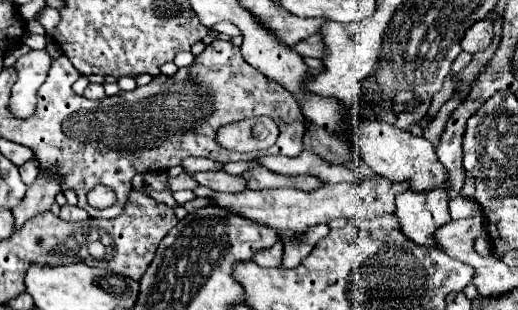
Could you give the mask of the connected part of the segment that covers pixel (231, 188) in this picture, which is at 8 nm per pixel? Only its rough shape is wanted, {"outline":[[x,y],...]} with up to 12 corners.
{"outline":[[196,172],[198,184],[216,192],[246,190],[246,180],[226,172]]}

